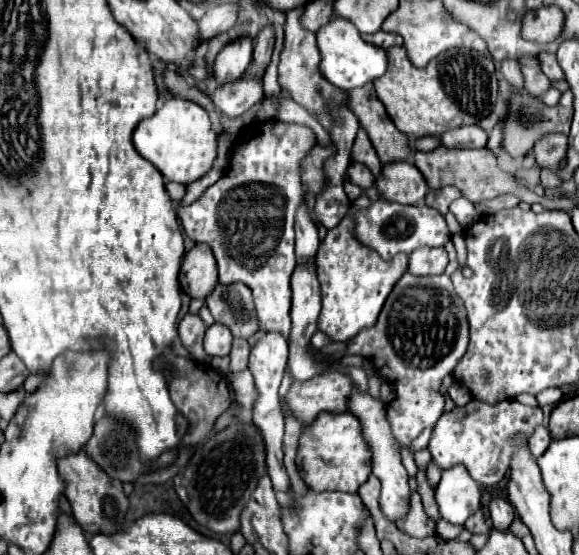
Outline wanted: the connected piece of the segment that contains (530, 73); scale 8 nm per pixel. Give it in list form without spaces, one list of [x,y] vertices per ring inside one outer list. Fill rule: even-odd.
[[[524,56],[520,58],[520,68],[524,74],[524,88],[528,94],[532,94],[534,98],[542,98],[542,94],[550,88],[550,80],[542,74],[538,60],[534,56]]]

